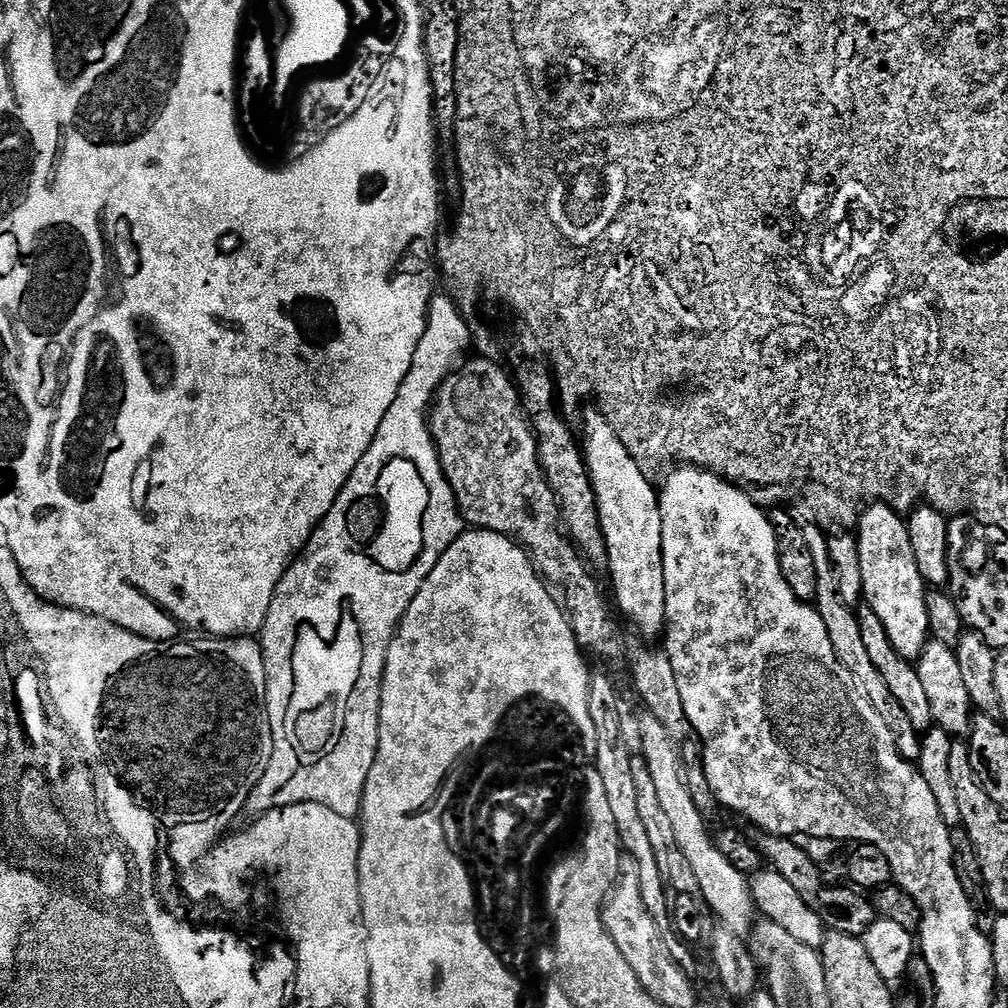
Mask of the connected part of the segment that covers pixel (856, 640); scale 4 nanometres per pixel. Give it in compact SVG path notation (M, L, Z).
M812 554L814 557L815 569L818 573L818 590L814 601L815 607L822 622L826 625L826 632L830 637L831 648L835 656L852 673L857 683L864 691L871 705L878 710L879 717L886 722L886 726L891 730L892 736L897 736L900 732L915 732L914 727L903 710L898 704L890 689L886 686L883 676L876 670L870 656L865 649L860 624L857 613L851 605L848 605L842 599L842 593L839 592L838 580L834 576L832 563L829 560L829 554Z

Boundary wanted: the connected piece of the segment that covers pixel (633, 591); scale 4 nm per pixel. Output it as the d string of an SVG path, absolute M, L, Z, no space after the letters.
M595 411L584 420L582 451L596 495L601 532L608 547L606 572L612 575L611 595L618 612L620 607L619 615L624 615L641 632L641 637L656 636L659 632L661 635L666 628L666 578L662 566L660 497L644 477L645 469L629 454L626 446L622 446L609 417L603 411Z

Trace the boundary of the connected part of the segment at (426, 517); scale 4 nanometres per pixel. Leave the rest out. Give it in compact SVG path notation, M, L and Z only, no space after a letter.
M433 295L431 307L428 309L428 321L426 330L418 342L418 350L414 350L414 362L410 362L410 370L398 390L398 398L394 398L394 406L390 406L384 413L382 422L378 426L378 434L374 434L374 442L363 449L362 462L349 476L342 491L338 494L334 507L330 514L324 518L318 534L309 537L308 544L299 557L293 560L292 565L284 571L284 577L278 582L274 598L270 602L270 610L266 614L266 622L258 636L260 649L264 651L264 669L266 670L266 703L268 703L268 721L272 731L272 757L262 774L262 778L254 786L254 790L248 795L248 801L244 804L243 815L248 818L264 816L273 812L275 808L285 808L295 804L321 804L334 814L342 814L349 818L361 815L364 802L364 787L366 778L370 778L370 770L374 766L374 758L378 754L378 738L380 737L380 699L382 698L382 682L384 681L384 663L388 647L396 629L400 627L400 620L406 614L410 602L418 594L424 579L434 570L438 558L442 558L444 551L449 548L460 533L465 531L466 525L461 517L460 510L456 506L456 499L452 493L452 487L448 485L448 479L444 477L444 471L440 469L440 454L436 443L432 440L430 431L429 408L436 399L436 392L440 384L448 376L452 375L457 367L460 355L469 351L472 343L472 328L467 324L465 313L457 308L456 301L451 295Z

